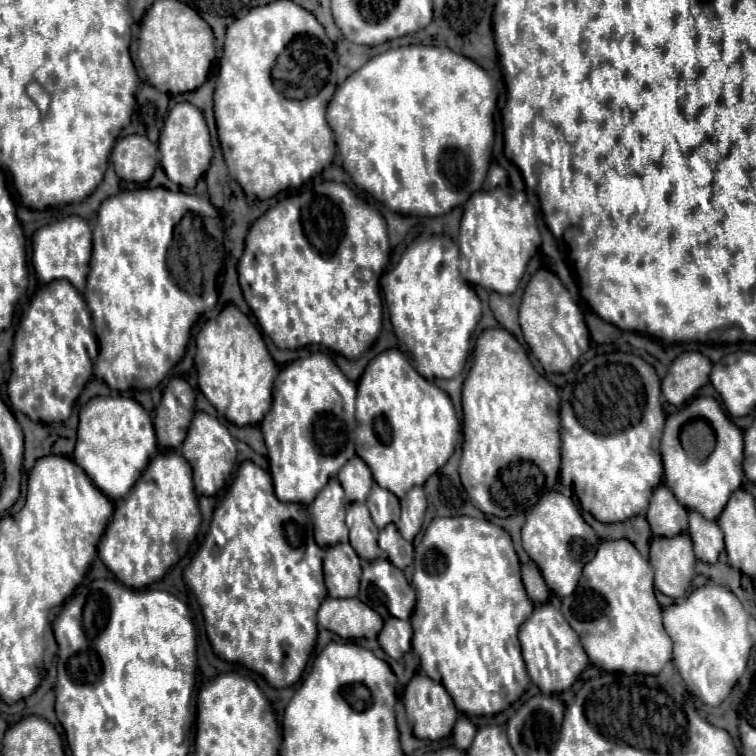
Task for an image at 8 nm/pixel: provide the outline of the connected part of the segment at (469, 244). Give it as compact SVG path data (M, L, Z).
M512 187L506 189L492 189L492 191L478 191L474 193L466 205L460 223L458 247L460 251L460 273L470 285L486 287L490 291L510 295L518 289L518 283L526 271L530 257L540 249L542 237L536 227L536 211L522 191L515 191Z

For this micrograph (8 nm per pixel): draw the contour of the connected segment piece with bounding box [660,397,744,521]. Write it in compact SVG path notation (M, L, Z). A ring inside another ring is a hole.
M696 397L682 411L678 411L666 419L666 427L664 427L660 447L662 447L662 459L664 459L664 485L668 489L672 489L676 499L680 499L680 503L684 503L686 509L694 509L700 515L704 515L706 519L716 521L720 517L720 511L724 509L728 497L732 495L732 491L742 487L742 479L744 479L742 431L726 417L726 413L722 411L722 407L718 405L716 399ZM694 417L708 419L714 433L716 433L716 447L710 453L710 459L706 459L704 463L696 463L694 459L690 459L680 445L680 427L688 419L694 419Z

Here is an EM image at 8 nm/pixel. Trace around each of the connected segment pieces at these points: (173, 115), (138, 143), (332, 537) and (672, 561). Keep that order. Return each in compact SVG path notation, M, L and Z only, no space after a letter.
M178 103L172 107L160 131L160 163L170 181L182 187L194 187L196 181L206 173L212 159L212 145L204 115L190 103Z
M128 135L116 141L110 159L120 179L146 183L158 165L158 147L144 135Z
M334 477L310 505L314 539L320 547L332 547L336 543L348 541L344 515L344 491L340 487L340 481Z
M688 533L652 539L650 565L654 567L654 587L666 597L678 599L686 593L694 577L694 563L696 557Z

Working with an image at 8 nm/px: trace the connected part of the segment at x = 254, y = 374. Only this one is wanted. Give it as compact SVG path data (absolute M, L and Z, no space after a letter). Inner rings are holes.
M226 305L216 319L210 319L202 327L196 347L198 387L206 399L230 423L240 427L258 425L272 405L272 383L278 375L278 365L270 357L254 323L236 305Z

